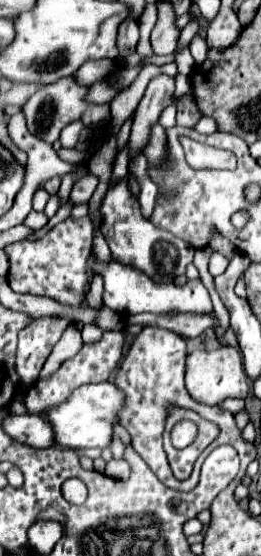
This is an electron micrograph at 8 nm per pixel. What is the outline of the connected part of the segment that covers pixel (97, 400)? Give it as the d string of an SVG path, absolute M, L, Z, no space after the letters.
M111 381L95 383L95 385L81 385L75 389L65 403L59 407L45 409L45 417L55 433L55 445L65 449L89 449L89 447L109 447L113 437L113 421L123 403L123 393Z

